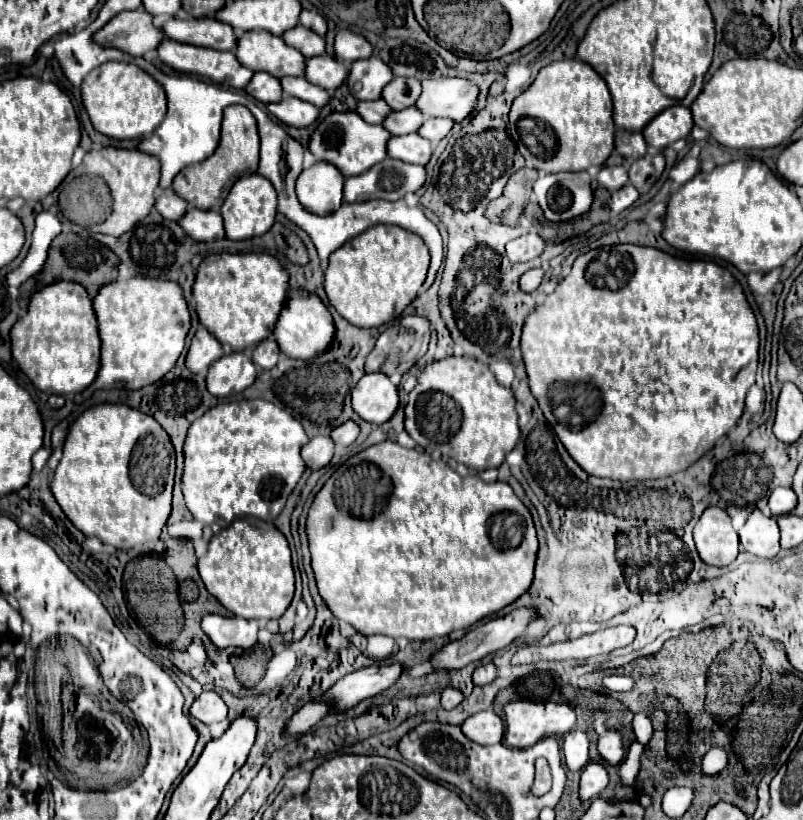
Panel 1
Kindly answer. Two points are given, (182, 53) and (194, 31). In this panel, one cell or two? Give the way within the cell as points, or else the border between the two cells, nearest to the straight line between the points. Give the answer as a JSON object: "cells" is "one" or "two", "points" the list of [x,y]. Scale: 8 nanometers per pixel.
{"cells":"two","points":[[164,37],[182,42],[183,44],[192,44],[220,51],[234,51]]}

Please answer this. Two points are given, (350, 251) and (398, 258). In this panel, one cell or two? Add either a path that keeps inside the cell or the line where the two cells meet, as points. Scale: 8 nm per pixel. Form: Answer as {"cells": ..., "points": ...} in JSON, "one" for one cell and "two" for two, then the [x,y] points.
{"cells":"one","points":[[361,253]]}

